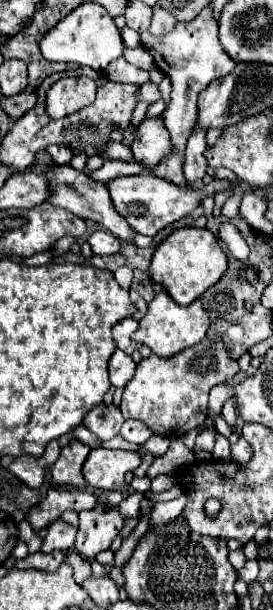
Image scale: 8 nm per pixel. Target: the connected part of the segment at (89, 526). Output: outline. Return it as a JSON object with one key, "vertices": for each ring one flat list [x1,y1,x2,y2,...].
{"vertices":[[100,505,92,511,80,511,80,525,74,543,74,551,84,559,94,559,100,551,106,551,112,539,120,533,124,517,118,513,118,505]]}

